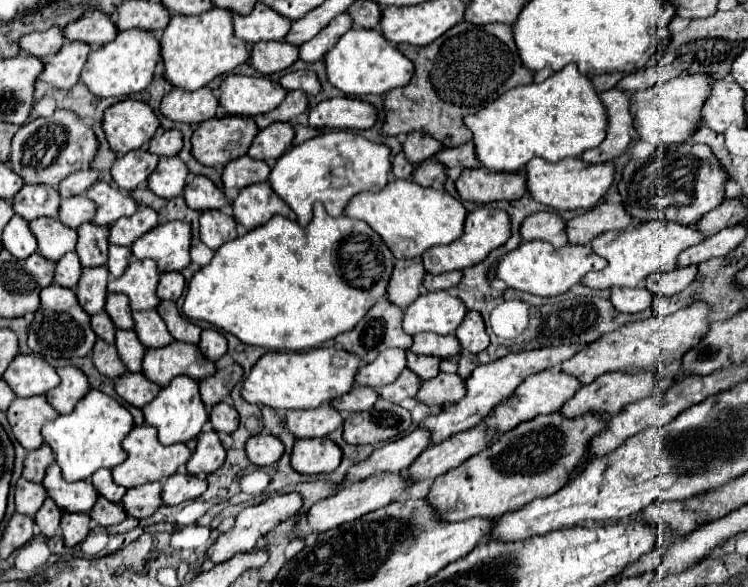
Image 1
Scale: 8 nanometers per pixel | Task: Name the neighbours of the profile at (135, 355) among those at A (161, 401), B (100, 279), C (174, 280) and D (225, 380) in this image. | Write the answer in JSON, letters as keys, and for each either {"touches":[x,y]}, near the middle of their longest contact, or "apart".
{"A":"apart","B":"apart","C":"apart","D":"apart"}

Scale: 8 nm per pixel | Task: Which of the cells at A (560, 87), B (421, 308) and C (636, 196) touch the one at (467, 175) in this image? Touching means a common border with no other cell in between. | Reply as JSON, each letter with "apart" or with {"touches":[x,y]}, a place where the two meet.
{"A":{"touches":[501,171]},"B":"apart","C":"apart"}

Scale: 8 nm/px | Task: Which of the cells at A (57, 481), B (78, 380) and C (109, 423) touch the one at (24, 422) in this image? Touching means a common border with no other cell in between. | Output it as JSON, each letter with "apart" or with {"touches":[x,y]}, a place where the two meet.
{"A":"apart","B":{"touches":[51,404]},"C":{"touches":[44,424]}}

